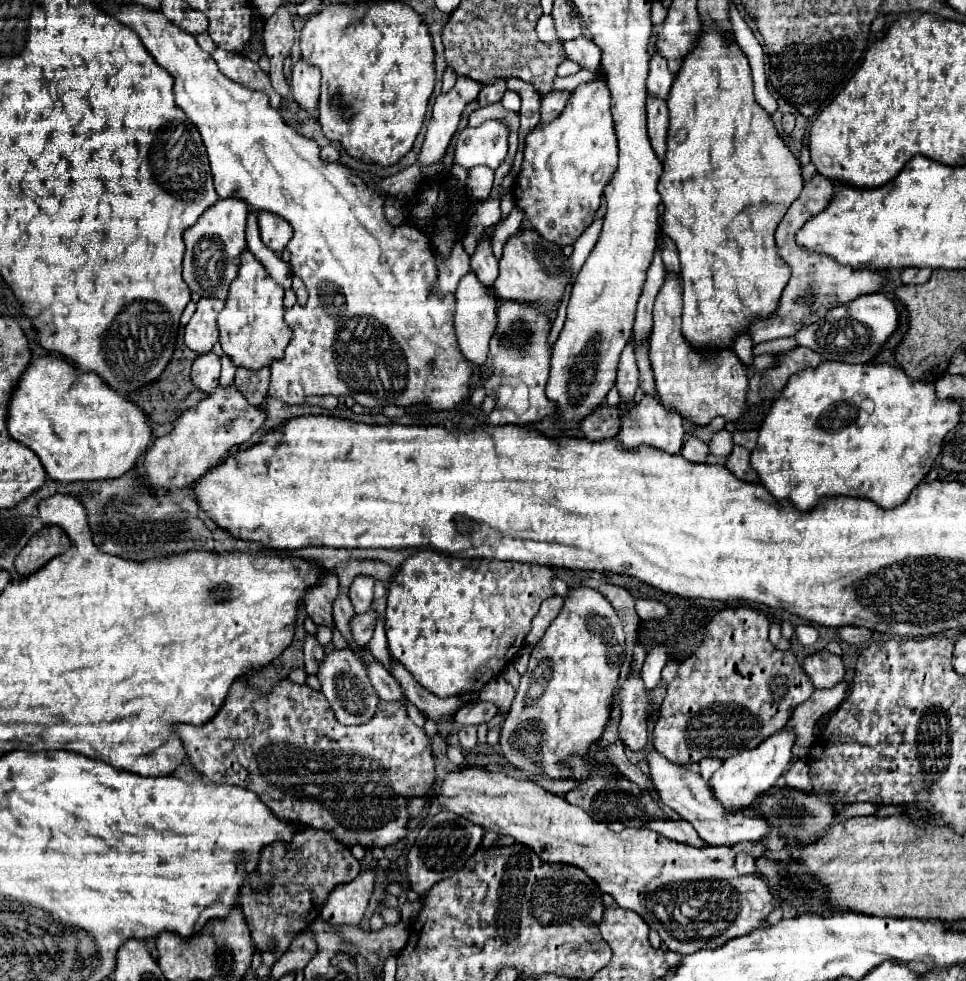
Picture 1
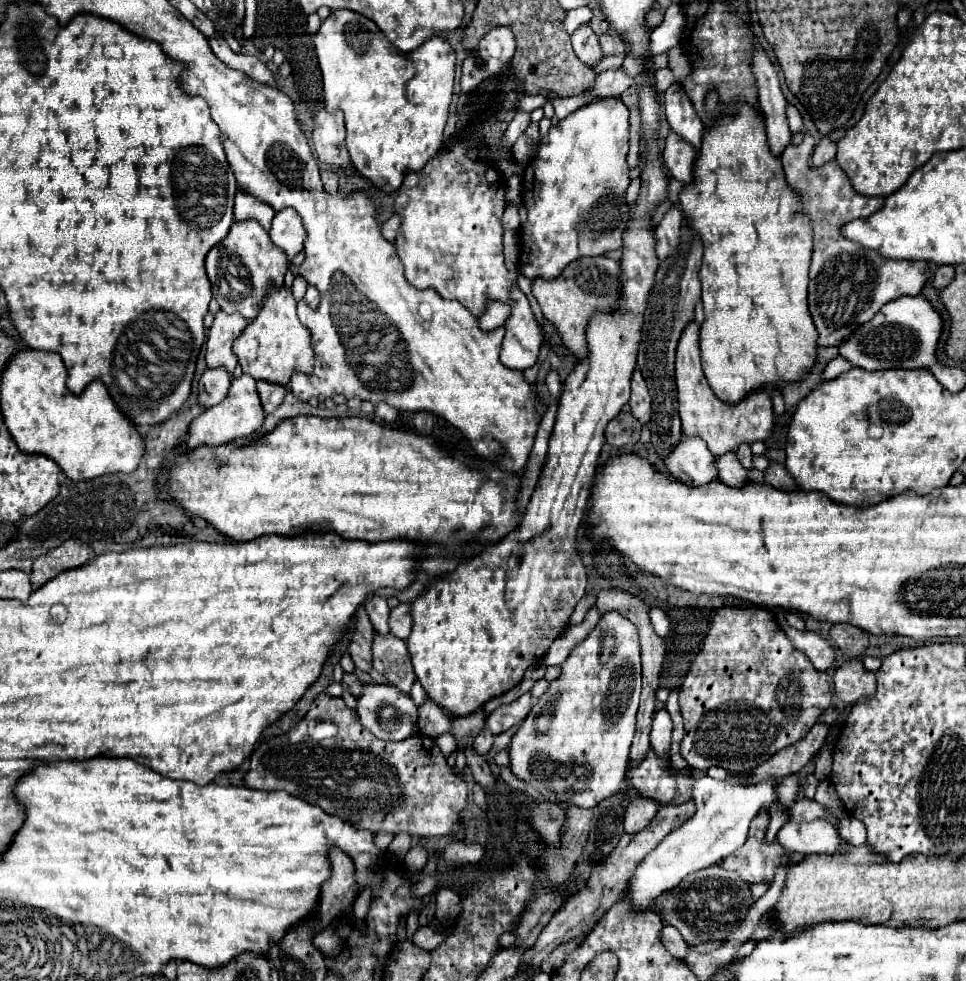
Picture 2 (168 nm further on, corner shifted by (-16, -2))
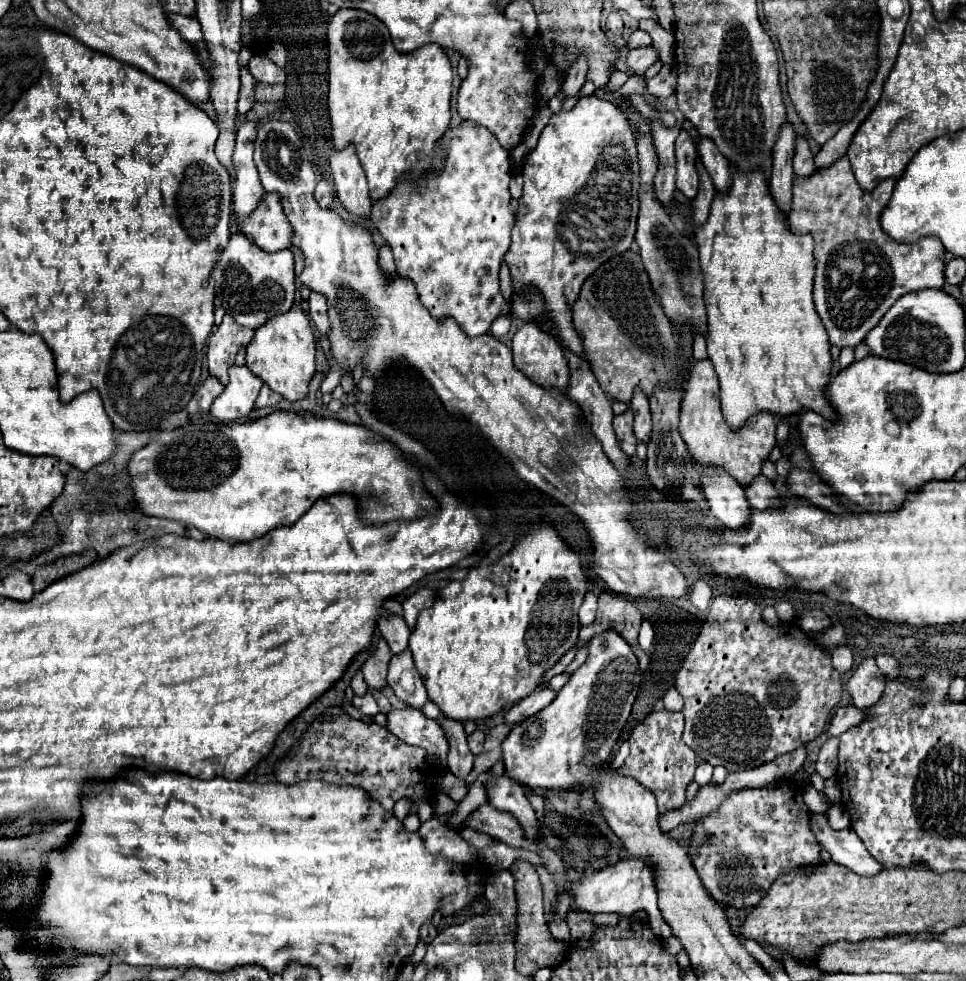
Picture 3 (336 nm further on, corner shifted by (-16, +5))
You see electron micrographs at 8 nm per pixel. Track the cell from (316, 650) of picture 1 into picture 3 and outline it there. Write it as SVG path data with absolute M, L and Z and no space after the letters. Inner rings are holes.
M368 692L366 696L354 696L354 706L364 714L364 716L376 716L380 710L378 710L378 704L374 700L374 696Z

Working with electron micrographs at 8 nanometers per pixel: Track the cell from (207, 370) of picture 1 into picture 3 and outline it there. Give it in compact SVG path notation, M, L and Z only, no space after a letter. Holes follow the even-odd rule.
M206 378L206 382L196 390L196 394L192 396L190 404L188 404L188 414L196 414L196 412L208 412L212 402L222 394L224 386L216 380L216 378Z

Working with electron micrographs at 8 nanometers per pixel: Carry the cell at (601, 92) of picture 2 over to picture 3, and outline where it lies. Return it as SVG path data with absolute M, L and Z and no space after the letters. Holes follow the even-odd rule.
M642 46L642 48L634 48L628 52L628 66L632 72L644 74L654 62L658 60L658 52L654 50L654 46Z

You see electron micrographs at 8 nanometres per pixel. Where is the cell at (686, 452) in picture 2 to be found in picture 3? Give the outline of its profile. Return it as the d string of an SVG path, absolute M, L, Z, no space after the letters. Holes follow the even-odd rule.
M698 464L696 468L702 476L702 492L716 520L730 530L746 526L746 522L750 522L750 504L744 498L744 488L736 486L736 482L732 482L726 472L704 468Z

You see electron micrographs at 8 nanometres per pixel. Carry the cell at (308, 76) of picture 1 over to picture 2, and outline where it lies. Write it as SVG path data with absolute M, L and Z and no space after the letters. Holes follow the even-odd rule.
M320 101L320 105L316 105L314 131L312 131L312 141L318 159L334 167L350 167L350 155L344 137L346 131L342 113L328 111L324 101Z

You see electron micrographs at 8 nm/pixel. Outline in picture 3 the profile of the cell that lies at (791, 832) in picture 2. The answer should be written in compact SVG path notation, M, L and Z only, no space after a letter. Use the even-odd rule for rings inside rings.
M814 814L812 816L812 830L820 842L822 848L826 848L832 854L832 862L848 866L852 872L860 876L872 876L878 874L882 868L880 862L876 862L864 844L860 842L858 834L852 828L846 830L832 830L828 826L828 818Z

